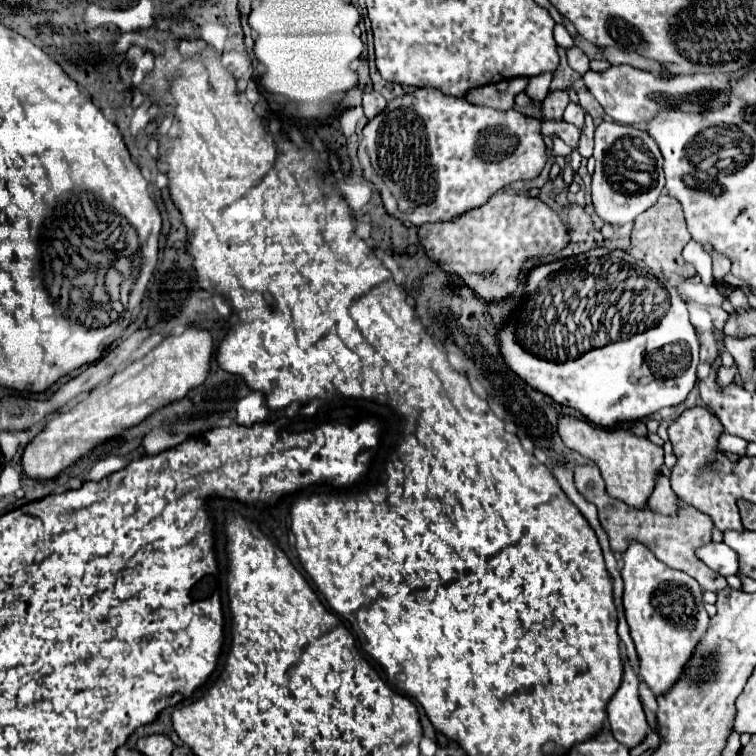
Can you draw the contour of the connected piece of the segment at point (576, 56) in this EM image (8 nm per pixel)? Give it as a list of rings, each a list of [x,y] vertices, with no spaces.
[[[576,46],[568,50],[568,64],[570,64],[578,74],[584,74],[584,72],[590,70],[590,60],[588,60],[588,56],[586,56],[580,48],[576,48]]]

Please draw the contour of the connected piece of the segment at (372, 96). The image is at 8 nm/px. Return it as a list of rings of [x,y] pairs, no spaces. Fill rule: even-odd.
[[[366,92],[362,98],[362,106],[364,106],[364,114],[368,120],[372,120],[374,116],[378,116],[384,108],[386,108],[386,100],[382,94],[378,92]]]

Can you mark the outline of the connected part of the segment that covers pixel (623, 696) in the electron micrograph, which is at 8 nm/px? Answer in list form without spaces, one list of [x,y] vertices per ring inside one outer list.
[[[624,666],[622,686],[610,698],[606,712],[610,732],[620,744],[634,748],[646,738],[650,724],[638,698],[638,676],[628,666]]]

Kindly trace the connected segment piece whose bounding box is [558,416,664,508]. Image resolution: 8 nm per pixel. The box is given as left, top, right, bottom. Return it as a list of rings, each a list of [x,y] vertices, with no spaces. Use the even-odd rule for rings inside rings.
[[[560,416],[558,422],[558,434],[562,442],[582,454],[584,458],[592,460],[606,482],[606,492],[618,500],[622,500],[628,506],[634,508],[644,508],[650,494],[656,488],[658,476],[662,474],[662,464],[664,464],[664,452],[660,446],[652,444],[648,438],[638,438],[626,428],[614,428],[606,430],[600,426],[590,424],[584,418],[570,418],[570,416]]]

